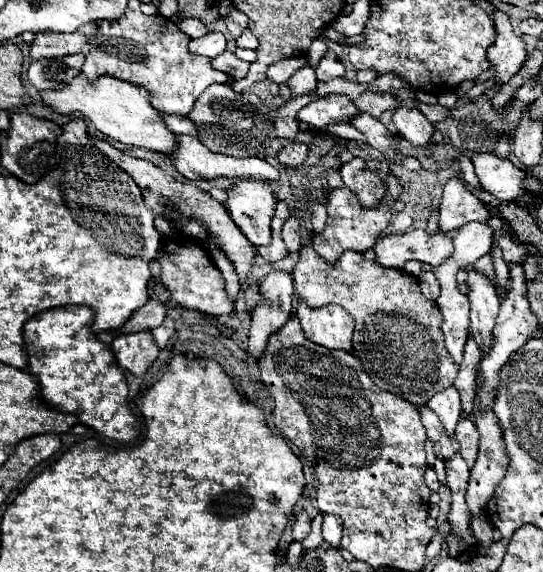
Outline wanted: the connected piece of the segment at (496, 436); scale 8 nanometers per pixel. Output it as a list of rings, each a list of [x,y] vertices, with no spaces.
[[[474,399],[472,421],[476,423],[478,433],[480,433],[480,451],[478,451],[478,461],[476,461],[474,469],[470,471],[470,483],[468,483],[466,501],[468,501],[468,507],[470,507],[470,515],[472,515],[472,517],[478,517],[478,515],[480,515],[480,509],[486,507],[486,503],[488,503],[488,499],[492,497],[496,485],[498,485],[500,479],[504,477],[510,459],[508,459],[508,453],[506,453],[506,447],[504,447],[504,437],[502,437],[502,431],[500,431],[500,421],[498,421],[498,417],[494,415],[492,409],[482,407],[478,399]]]

